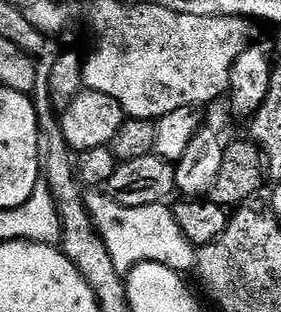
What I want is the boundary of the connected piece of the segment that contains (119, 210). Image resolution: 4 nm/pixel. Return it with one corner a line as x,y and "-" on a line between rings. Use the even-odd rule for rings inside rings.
89,192
85,194
85,207
93,217
95,228
103,244
107,244
111,261
121,275
128,275
129,271
144,262
158,262
178,272
194,269
197,250
187,240
187,236
183,236
168,205
127,208
104,192

